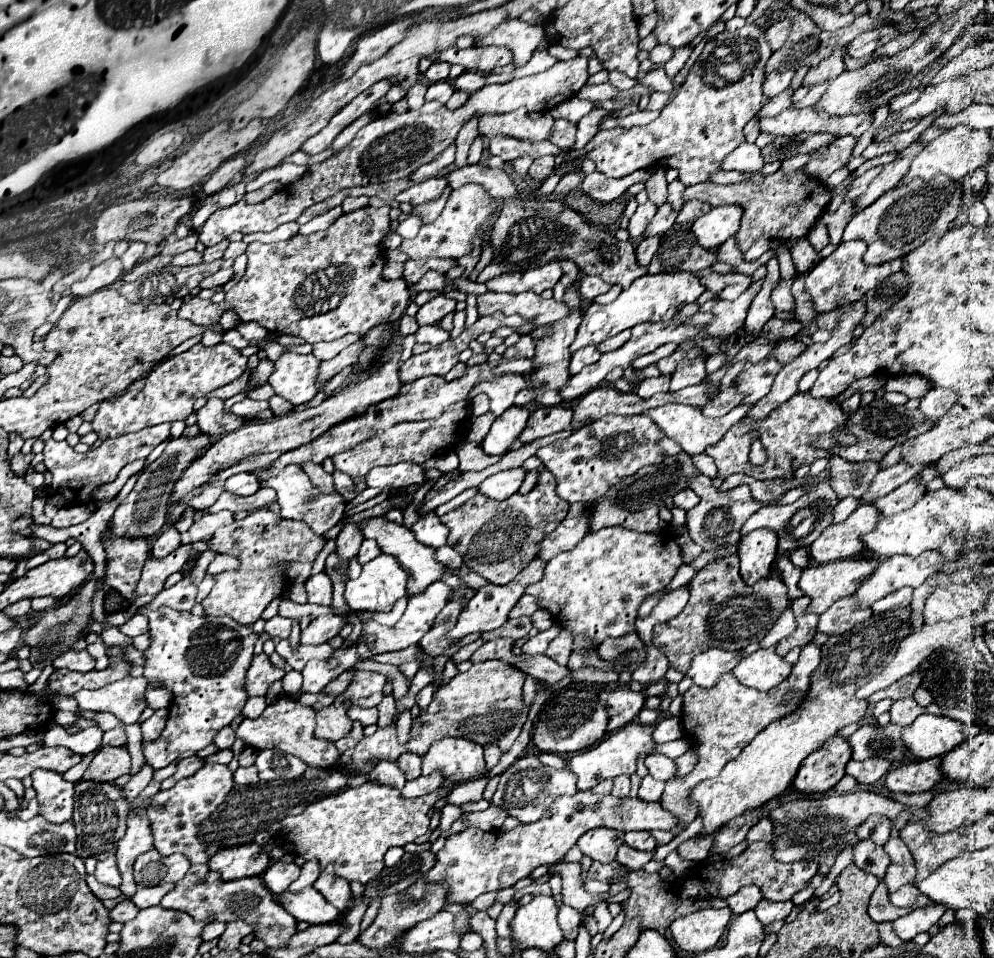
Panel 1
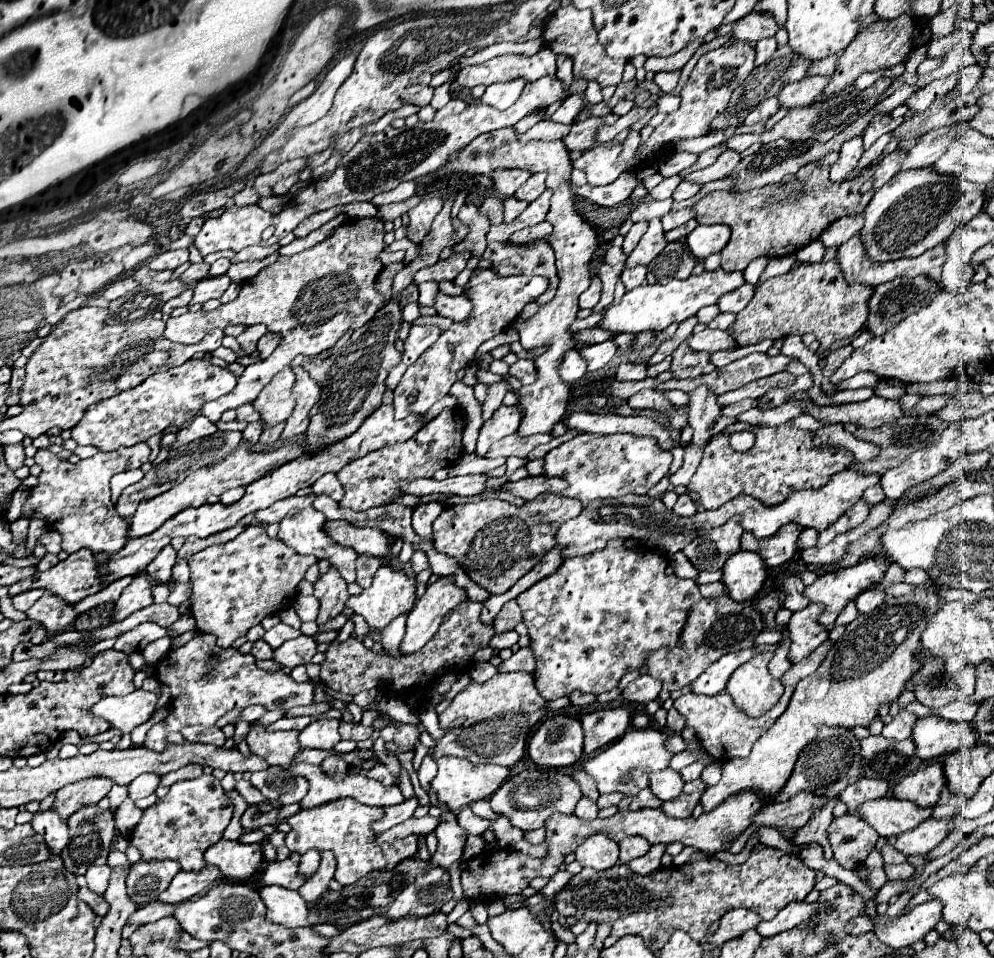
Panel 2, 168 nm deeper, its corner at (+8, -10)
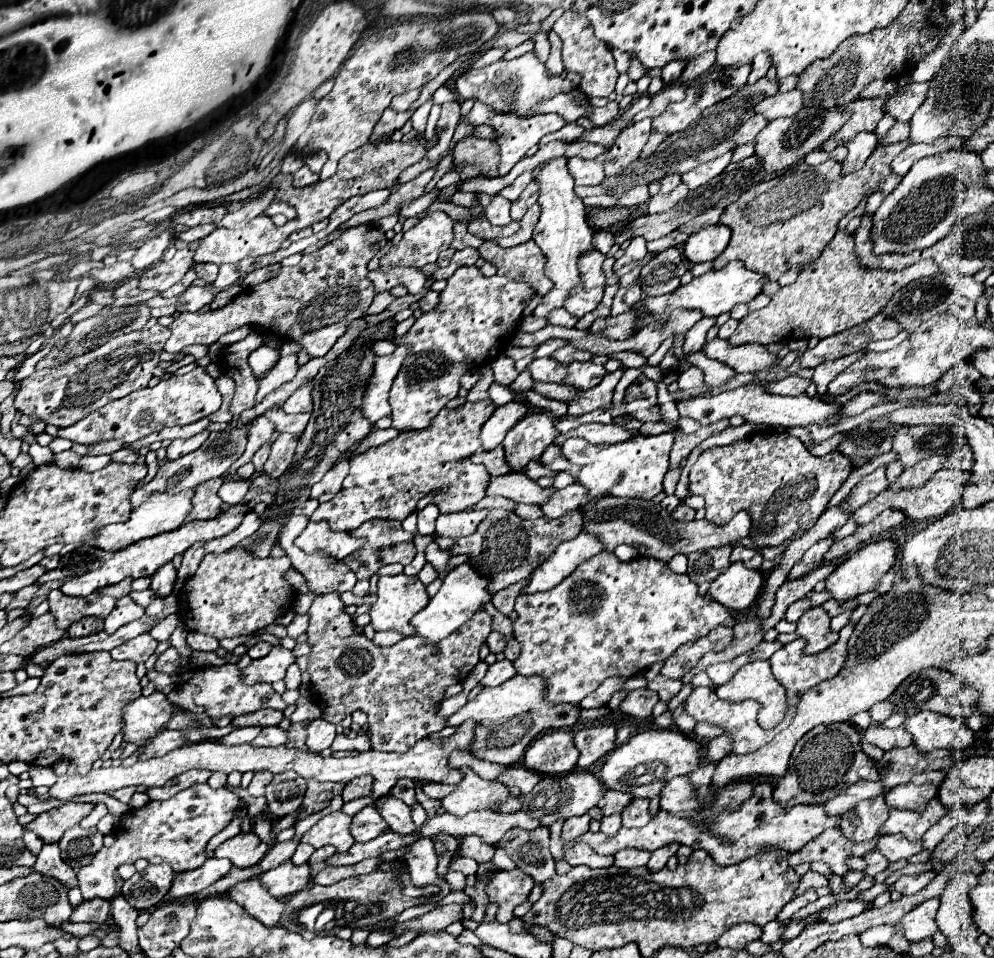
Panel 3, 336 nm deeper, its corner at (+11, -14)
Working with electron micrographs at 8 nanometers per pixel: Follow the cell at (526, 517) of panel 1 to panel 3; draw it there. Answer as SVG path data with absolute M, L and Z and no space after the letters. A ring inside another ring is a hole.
M494 508L490 512L490 516L478 526L478 530L472 534L472 536L466 536L466 538L458 538L456 540L456 546L450 550L452 554L470 554L470 564L490 580L488 584L488 590L490 592L498 592L514 582L520 582L520 580L528 580L530 574L542 564L542 560L548 560L548 556L552 556L552 552L566 540L572 540L576 538L578 534L582 532L582 514L580 512L568 512L568 516L562 516L562 518L538 518L538 520L522 520L520 516L516 516L514 512L506 512L502 508Z

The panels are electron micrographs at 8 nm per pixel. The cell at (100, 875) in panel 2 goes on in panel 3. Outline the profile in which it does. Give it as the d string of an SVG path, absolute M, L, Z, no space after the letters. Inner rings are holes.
M196 784L172 796L170 800L148 802L146 806L138 810L130 810L122 814L114 846L102 848L100 852L96 852L92 862L88 866L82 866L76 874L80 882L82 898L84 900L94 900L94 898L112 900L116 896L118 866L134 864L138 858L144 858L150 864L166 862L172 866L174 872L200 868L200 864L204 864L206 860L204 850L206 850L208 840L216 836L224 826L230 824L238 802L240 798L228 788L214 790L208 784Z

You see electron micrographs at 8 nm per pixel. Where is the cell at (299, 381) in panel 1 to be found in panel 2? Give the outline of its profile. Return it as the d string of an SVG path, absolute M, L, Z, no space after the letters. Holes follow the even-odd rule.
M287 366L261 390L259 398L253 402L253 408L261 414L263 426L279 424L287 420L295 408L295 394L293 394L295 374Z

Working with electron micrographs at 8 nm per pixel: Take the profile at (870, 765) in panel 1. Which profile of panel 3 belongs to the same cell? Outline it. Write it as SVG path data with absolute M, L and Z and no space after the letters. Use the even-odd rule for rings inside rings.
M876 798L876 800L864 800L864 804L858 804L852 812L856 812L860 816L860 824L848 824L848 820L844 820L842 824L842 834L854 842L868 842L872 838L876 838L880 834L880 826L886 822L890 808L886 806L884 798Z

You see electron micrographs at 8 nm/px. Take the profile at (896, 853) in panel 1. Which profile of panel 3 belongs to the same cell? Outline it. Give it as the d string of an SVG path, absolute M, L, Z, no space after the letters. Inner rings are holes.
M926 872L926 874L920 874L920 876L902 876L896 884L894 884L894 890L898 890L900 894L904 896L910 896L910 894L916 894L920 892L924 886L928 886L932 880L934 880L936 872Z

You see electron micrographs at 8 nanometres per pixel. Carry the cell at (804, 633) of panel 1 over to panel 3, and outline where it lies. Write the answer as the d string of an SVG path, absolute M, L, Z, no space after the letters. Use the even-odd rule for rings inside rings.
M810 608L808 612L804 612L798 620L796 632L808 642L804 650L808 654L818 654L836 644L838 640L838 632L830 630L830 616L822 608Z

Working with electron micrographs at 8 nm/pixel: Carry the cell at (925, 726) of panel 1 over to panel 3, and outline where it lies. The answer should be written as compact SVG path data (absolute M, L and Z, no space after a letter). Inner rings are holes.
M918 712L906 718L904 726L912 734L914 746L920 748L920 752L930 752L936 748L966 750L974 742L974 732L968 728L964 718Z

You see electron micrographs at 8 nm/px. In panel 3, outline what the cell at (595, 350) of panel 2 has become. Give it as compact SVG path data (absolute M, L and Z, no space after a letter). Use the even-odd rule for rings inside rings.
M572 362L568 366L568 374L562 380L564 386L570 386L574 390L588 390L600 384L600 380L606 376L604 366L598 366L594 362Z

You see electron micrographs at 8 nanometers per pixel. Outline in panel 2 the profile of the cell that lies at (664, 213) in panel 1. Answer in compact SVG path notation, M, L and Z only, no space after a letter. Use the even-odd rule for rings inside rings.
M683 208L683 210L677 210L677 212L667 212L663 218L661 218L661 222L663 222L663 230L667 232L667 230L673 230L675 226L681 226L681 224L685 224L687 220L691 220L693 218L693 212L689 210L689 208Z

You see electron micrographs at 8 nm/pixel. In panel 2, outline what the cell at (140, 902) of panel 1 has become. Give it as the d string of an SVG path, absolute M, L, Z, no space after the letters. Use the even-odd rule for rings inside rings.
M203 868L201 872L179 872L165 892L159 894L163 904L181 904L183 900L199 894L203 888L213 884L219 878L217 868Z

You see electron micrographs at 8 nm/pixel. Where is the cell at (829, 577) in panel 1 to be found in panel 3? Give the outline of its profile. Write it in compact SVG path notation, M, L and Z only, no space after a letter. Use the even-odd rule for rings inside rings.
M882 538L878 542L872 542L872 544L866 544L864 548L860 548L858 552L850 554L844 562L838 564L838 568L826 578L826 590L834 596L836 602L846 602L846 600L852 600L854 596L858 594L864 594L864 592L870 592L876 588L878 580L888 572L892 570L896 564L896 544L888 538Z

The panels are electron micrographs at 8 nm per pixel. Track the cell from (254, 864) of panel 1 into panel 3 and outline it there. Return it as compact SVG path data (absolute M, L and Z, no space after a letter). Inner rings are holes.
M240 832L238 836L222 842L216 848L214 856L228 858L238 868L248 868L258 864L266 852L268 852L268 844L262 842L254 832Z

